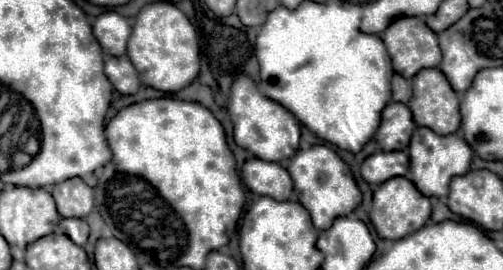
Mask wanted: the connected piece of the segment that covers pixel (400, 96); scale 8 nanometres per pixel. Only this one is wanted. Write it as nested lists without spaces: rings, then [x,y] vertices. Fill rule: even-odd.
[[[393,75],[391,89],[393,89],[393,101],[407,103],[411,99],[411,81],[409,79],[403,79],[401,75]]]

